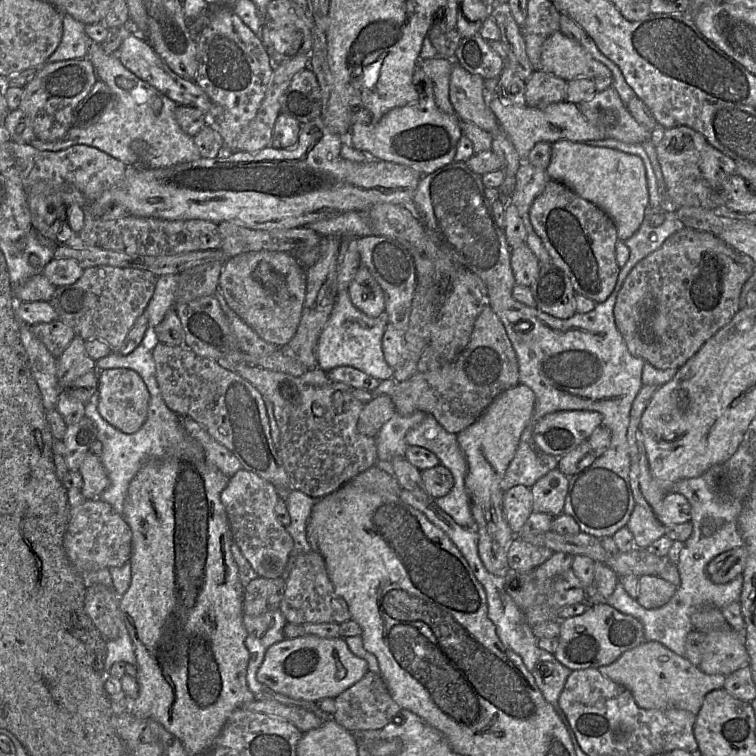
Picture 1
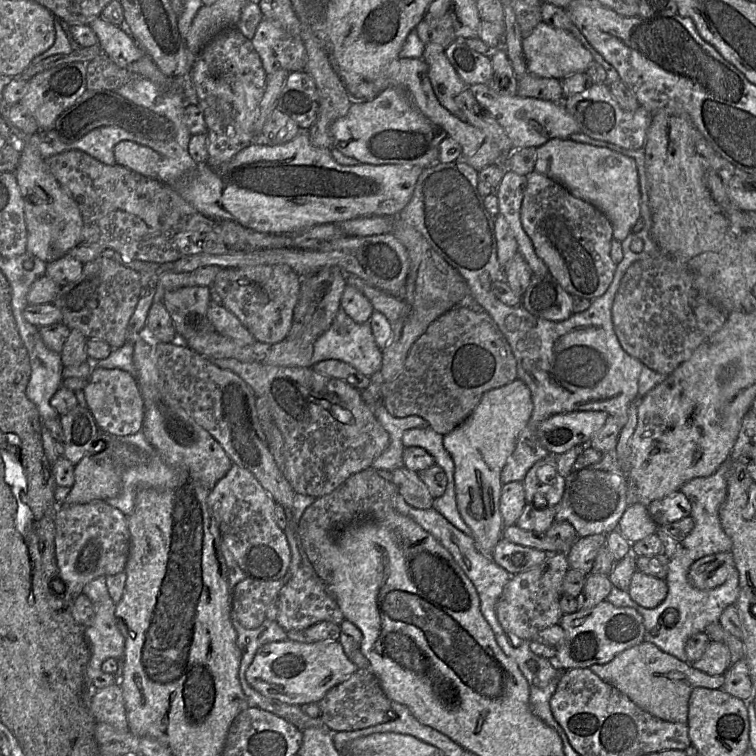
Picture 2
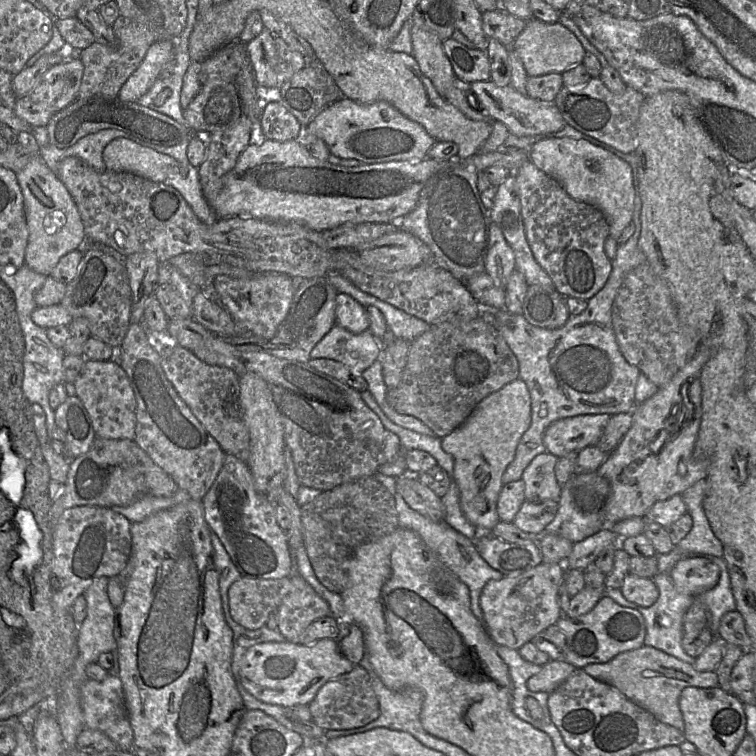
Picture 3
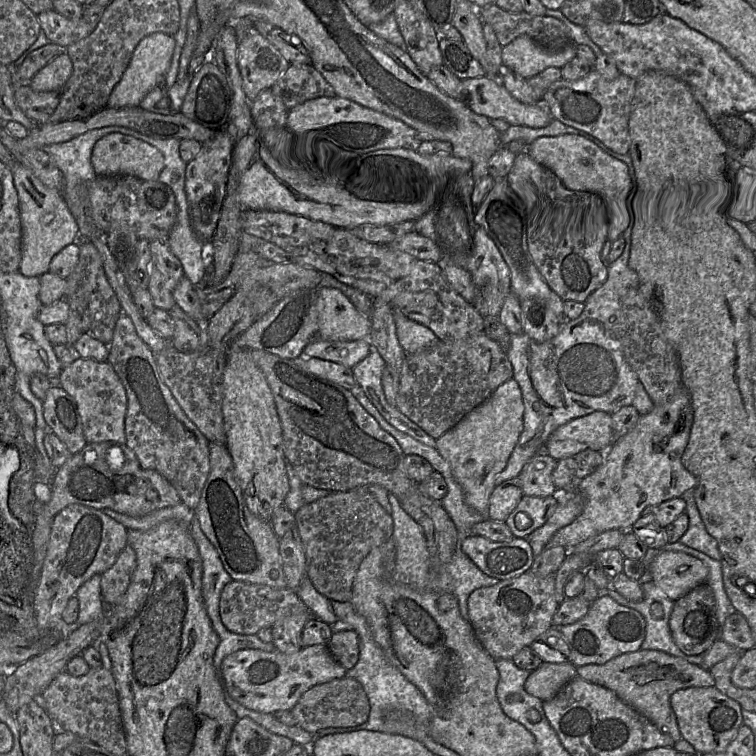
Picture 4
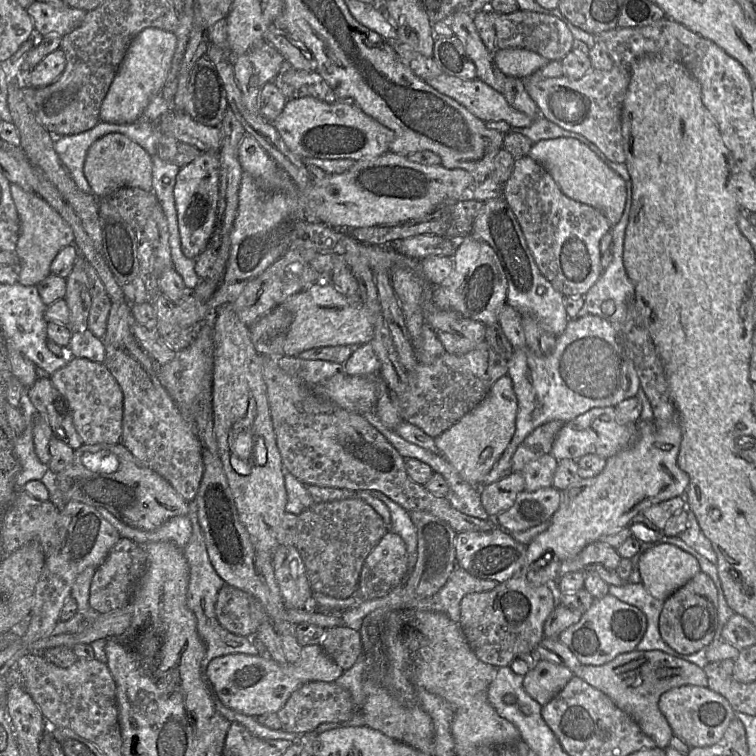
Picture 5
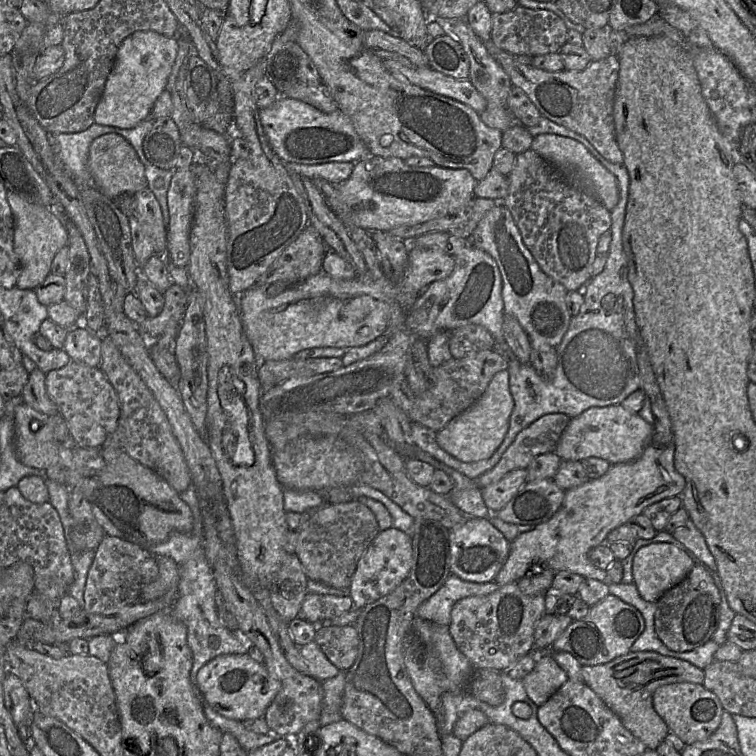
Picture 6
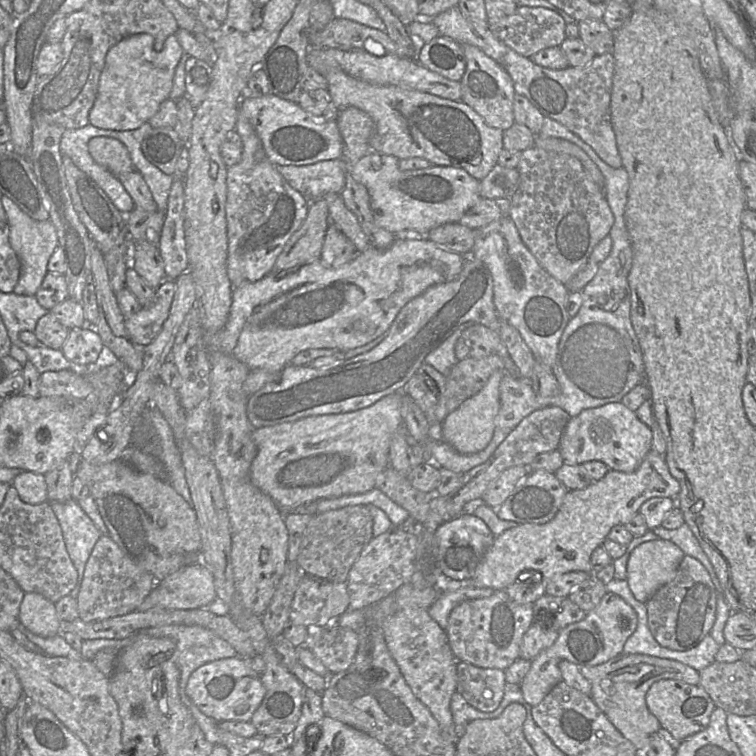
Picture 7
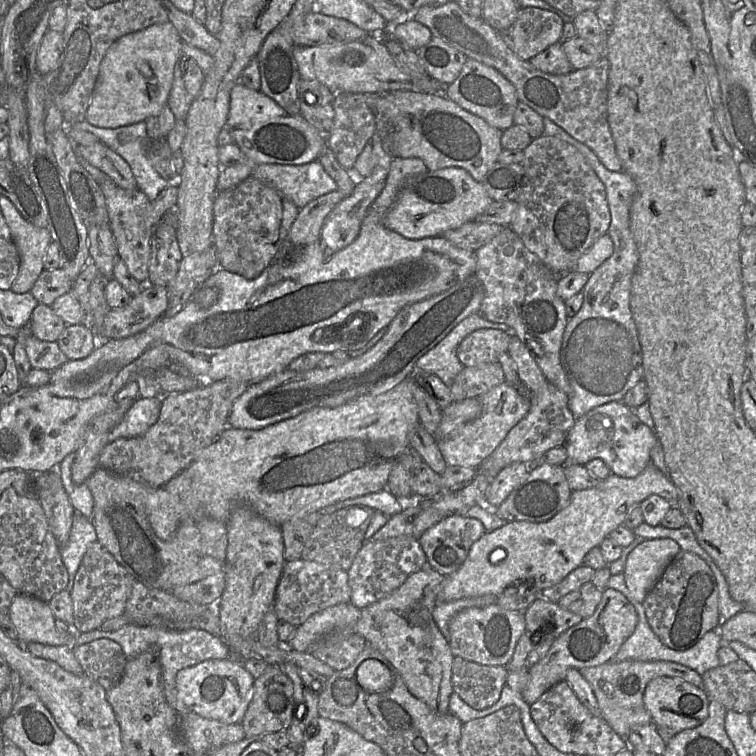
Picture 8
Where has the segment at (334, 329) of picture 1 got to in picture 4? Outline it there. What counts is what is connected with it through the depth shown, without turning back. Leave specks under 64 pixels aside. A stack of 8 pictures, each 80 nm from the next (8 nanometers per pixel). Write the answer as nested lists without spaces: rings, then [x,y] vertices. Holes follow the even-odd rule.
[[[369,338],[354,341],[315,339],[304,348],[303,355],[339,363],[352,370],[370,353],[371,348]]]

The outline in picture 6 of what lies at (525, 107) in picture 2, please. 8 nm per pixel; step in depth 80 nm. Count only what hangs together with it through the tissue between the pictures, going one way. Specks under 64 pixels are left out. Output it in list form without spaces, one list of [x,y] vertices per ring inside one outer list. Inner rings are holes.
[[[382,59],[386,69],[413,85],[464,103],[481,114],[487,106],[486,99],[469,79],[455,79],[430,67],[411,68],[391,59]]]

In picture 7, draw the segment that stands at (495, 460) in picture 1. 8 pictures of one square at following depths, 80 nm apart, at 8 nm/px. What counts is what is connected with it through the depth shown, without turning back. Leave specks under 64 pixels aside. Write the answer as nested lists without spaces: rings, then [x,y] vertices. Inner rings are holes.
[[[504,369],[493,372],[479,393],[464,401],[440,423],[443,426],[442,437],[444,441],[458,452],[462,454],[477,453],[491,441],[495,429],[495,418],[500,408],[499,387],[505,375]]]

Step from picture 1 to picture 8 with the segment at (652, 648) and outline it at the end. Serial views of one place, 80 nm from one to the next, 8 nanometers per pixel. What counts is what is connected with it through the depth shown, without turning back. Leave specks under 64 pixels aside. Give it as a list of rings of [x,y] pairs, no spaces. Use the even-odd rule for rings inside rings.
[[[608,661],[594,667],[581,668],[579,672],[590,683],[598,702],[601,717],[624,739],[632,728],[652,721],[651,714],[643,703],[647,684],[654,678],[670,676],[681,678],[695,686],[702,687],[702,676],[695,670],[670,661]]]

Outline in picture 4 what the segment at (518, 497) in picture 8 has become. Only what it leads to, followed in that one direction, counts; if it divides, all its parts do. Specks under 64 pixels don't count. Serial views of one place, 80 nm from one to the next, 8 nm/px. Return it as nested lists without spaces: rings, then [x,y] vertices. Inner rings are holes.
[[[523,495],[505,524],[514,537],[526,538],[540,528],[554,513],[557,507],[557,495],[548,497],[533,497]]]

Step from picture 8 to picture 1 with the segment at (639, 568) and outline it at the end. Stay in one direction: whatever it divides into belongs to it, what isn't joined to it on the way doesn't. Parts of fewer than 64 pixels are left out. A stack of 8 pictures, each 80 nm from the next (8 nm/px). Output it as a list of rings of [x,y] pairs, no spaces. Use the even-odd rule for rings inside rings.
[[[745,546],[723,552],[707,565],[707,575],[715,584],[725,584],[744,570],[748,551]]]

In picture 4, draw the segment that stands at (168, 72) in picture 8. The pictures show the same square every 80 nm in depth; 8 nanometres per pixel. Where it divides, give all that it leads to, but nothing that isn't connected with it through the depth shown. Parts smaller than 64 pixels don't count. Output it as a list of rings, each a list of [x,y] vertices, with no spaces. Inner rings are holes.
[[[161,32],[144,37],[136,46],[131,61],[123,73],[121,80],[114,87],[107,101],[109,108],[138,106],[145,95],[164,81],[170,67],[176,40],[174,36]]]

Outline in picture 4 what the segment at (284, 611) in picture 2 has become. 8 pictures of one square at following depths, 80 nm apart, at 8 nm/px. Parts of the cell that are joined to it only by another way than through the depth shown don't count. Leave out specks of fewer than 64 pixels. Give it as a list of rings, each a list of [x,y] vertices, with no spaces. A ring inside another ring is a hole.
[[[303,611],[286,616],[272,626],[272,643],[275,650],[292,654],[301,649],[301,634],[305,624],[316,618],[312,612]]]

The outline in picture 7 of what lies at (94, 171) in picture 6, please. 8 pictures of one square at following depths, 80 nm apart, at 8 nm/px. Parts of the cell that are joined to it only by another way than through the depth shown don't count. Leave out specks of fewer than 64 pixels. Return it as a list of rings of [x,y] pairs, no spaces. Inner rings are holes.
[[[93,137],[87,147],[93,160],[115,176],[135,170],[126,147],[115,138]]]

